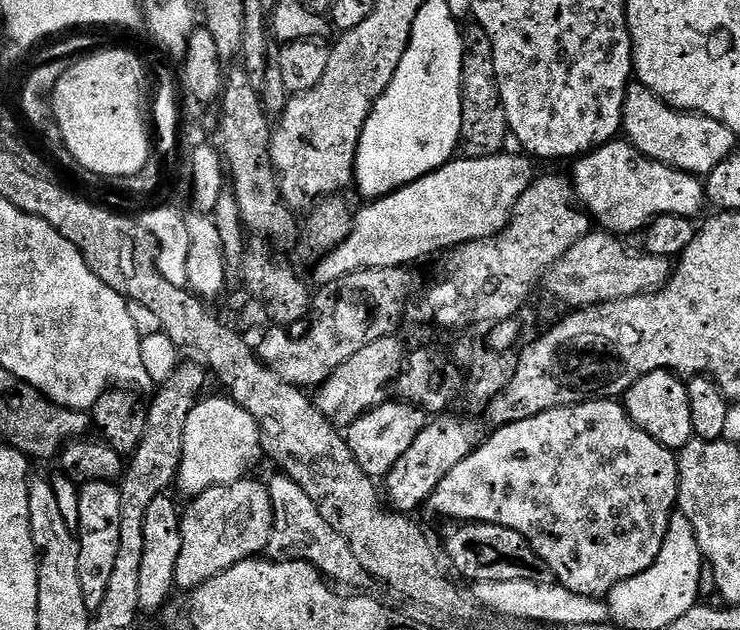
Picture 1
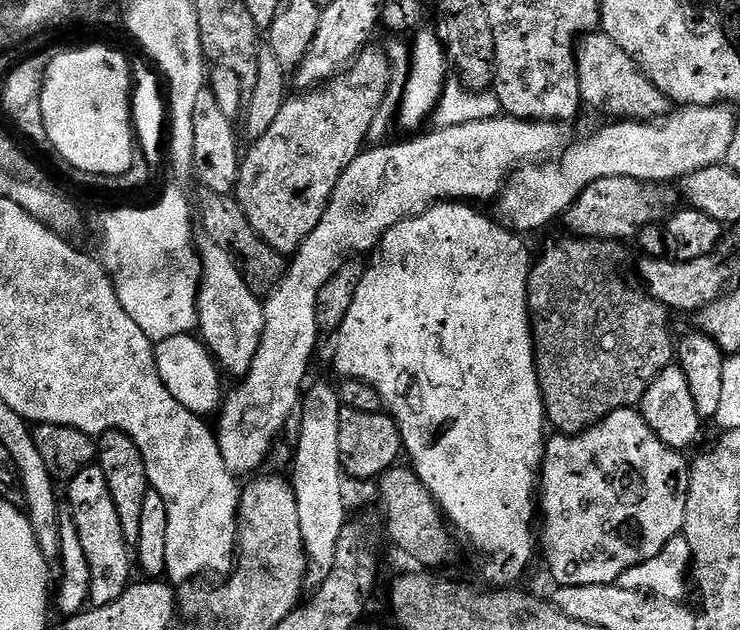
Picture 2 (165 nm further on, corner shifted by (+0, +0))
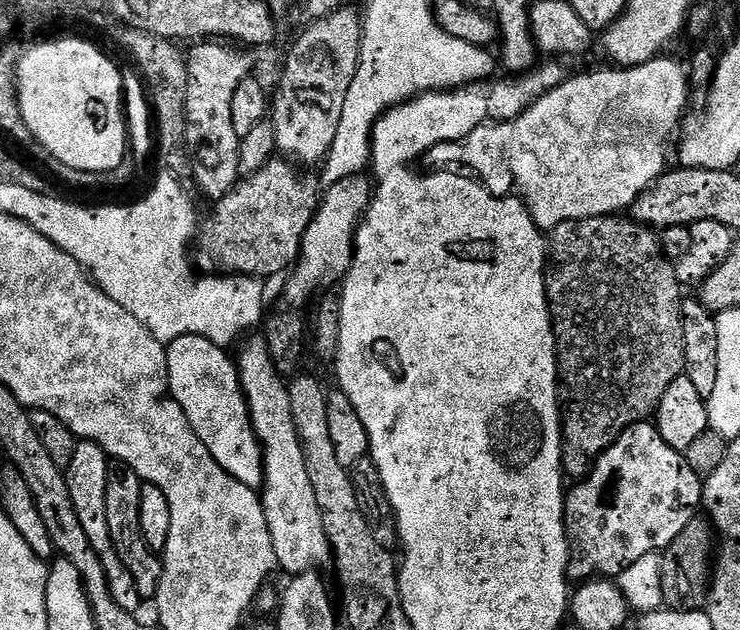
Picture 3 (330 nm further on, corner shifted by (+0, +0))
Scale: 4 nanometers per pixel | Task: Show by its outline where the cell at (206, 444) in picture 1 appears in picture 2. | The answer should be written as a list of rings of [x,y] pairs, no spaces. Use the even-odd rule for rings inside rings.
[[[511,118],[479,120],[462,126],[428,130],[423,134],[413,135],[416,136],[413,140],[404,140],[401,144],[388,142],[383,146],[369,147],[358,158],[354,158],[350,166],[346,166],[346,174],[338,178],[338,186],[334,186],[334,194],[322,214],[322,222],[318,222],[318,226],[314,226],[312,233],[300,243],[300,248],[291,257],[286,275],[267,293],[263,301],[264,333],[260,349],[254,356],[247,376],[239,381],[240,388],[223,397],[222,407],[218,412],[220,425],[215,425],[214,431],[222,450],[222,458],[232,473],[240,478],[259,473],[276,435],[287,426],[291,416],[293,419],[306,388],[304,379],[307,378],[308,367],[312,364],[312,355],[316,352],[316,336],[319,337],[322,332],[315,318],[318,294],[334,278],[341,263],[349,258],[359,257],[359,252],[371,253],[389,228],[393,228],[398,222],[409,220],[411,216],[421,216],[435,204],[480,202],[476,200],[499,197],[501,188],[517,168],[529,162],[543,161],[565,147],[564,132],[560,128],[563,127],[556,122]]]

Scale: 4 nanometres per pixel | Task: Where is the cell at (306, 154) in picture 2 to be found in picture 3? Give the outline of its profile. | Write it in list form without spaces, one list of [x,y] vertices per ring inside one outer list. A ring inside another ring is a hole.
[[[274,158],[266,166],[262,166],[262,170],[258,170],[258,174],[250,174],[243,177],[237,183],[235,188],[231,188],[221,200],[215,201],[212,213],[208,217],[203,217],[202,223],[198,228],[198,248],[200,244],[200,260],[198,256],[198,268],[204,274],[231,274],[233,276],[254,276],[257,278],[265,278],[264,276],[276,276],[279,272],[287,273],[289,269],[295,265],[300,258],[300,243],[306,234],[306,230],[310,226],[310,222],[316,213],[316,206],[320,203],[322,195],[322,185],[315,175],[303,176],[301,169],[295,163],[289,162],[284,158]]]

